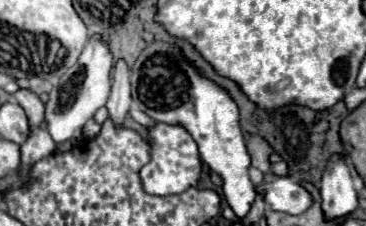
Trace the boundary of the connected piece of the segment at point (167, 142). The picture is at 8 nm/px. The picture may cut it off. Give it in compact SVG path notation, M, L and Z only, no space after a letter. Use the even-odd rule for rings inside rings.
M157 123L153 129L149 129L149 135L153 139L149 141L151 161L141 169L141 181L145 191L151 195L173 195L173 193L183 193L185 189L197 185L203 161L199 157L197 145L191 139L191 135L183 127L167 123Z

